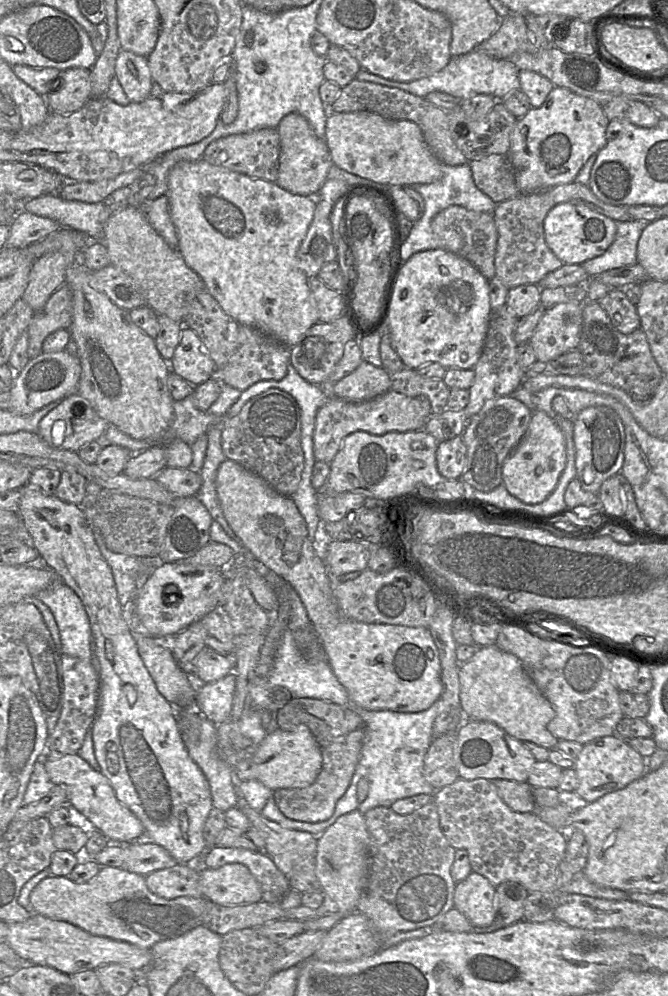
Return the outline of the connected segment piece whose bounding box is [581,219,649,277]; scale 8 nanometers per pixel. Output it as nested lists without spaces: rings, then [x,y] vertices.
[[[630,219],[617,222],[614,241],[600,256],[581,265],[590,277],[615,268],[637,263],[637,245],[642,231],[649,221]]]

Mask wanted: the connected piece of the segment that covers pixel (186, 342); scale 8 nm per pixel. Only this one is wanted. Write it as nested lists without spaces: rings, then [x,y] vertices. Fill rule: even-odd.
[[[183,327],[180,343],[169,362],[171,371],[194,387],[216,376],[216,366],[198,335]]]

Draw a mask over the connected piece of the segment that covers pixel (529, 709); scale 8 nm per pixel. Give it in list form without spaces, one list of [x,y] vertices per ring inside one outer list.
[[[496,644],[479,646],[471,659],[459,665],[459,682],[460,708],[465,719],[492,722],[517,740],[529,741],[548,750],[555,748],[558,739],[548,730],[555,711],[515,655],[499,649]]]

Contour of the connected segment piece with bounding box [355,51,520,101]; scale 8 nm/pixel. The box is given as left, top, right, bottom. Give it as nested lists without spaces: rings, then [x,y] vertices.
[[[471,51],[460,56],[453,56],[443,70],[410,82],[385,79],[363,69],[355,75],[355,79],[398,88],[422,98],[431,92],[441,91],[460,100],[465,100],[476,94],[489,94],[502,101],[510,93],[520,89],[519,72],[518,67],[508,59],[495,58],[484,51]]]

